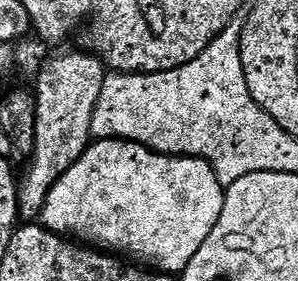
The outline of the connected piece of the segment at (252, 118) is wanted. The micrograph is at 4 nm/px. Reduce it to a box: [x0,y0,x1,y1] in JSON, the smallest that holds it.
[90,18,264,188]

